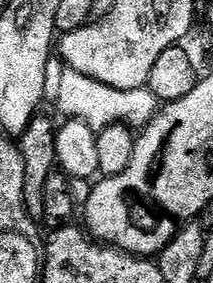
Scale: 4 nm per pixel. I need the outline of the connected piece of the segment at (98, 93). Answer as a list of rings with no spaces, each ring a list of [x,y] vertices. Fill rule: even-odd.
[[[68,67],[62,68],[61,78],[57,81],[57,109],[62,118],[70,121],[82,121],[87,127],[100,131],[112,125],[128,125],[134,131],[140,131],[151,123],[157,114],[159,102],[156,95],[147,87],[144,89],[116,89],[99,83],[87,75]]]

